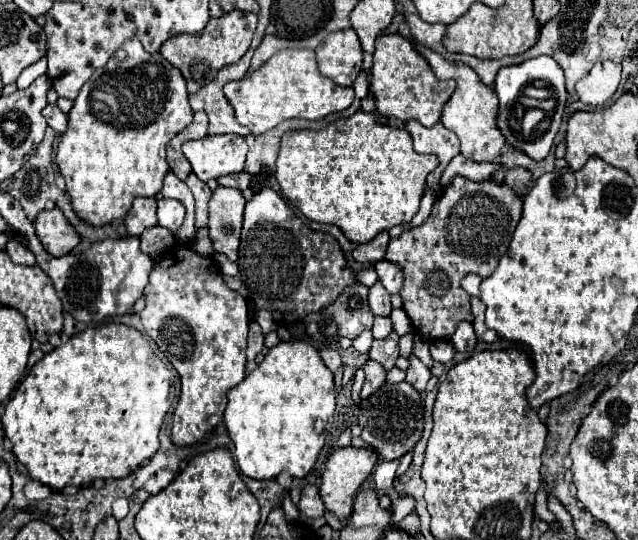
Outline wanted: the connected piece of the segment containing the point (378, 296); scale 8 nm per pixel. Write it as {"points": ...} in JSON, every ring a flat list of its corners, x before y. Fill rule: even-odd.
{"points":[[376,281,372,287,370,287,370,309,374,315,382,315,382,317,388,317,392,307,390,307,390,293,384,289,384,285,380,281]]}

